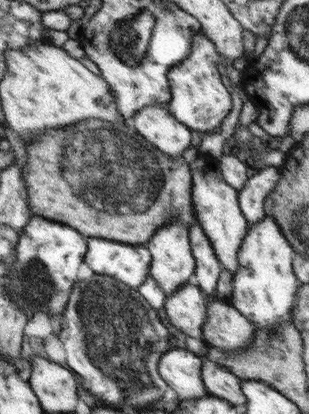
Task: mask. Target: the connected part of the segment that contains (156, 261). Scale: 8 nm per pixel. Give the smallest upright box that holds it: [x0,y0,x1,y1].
[147,220,195,295]

